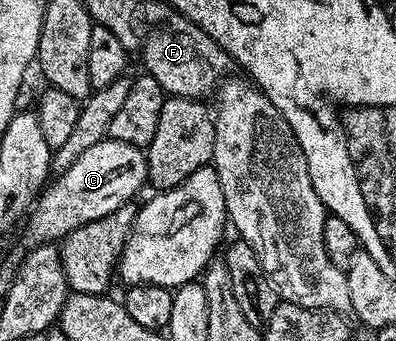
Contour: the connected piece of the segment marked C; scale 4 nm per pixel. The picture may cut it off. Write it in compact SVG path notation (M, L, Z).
M117 139L98 141L70 169L59 172L39 192L24 227L25 248L55 244L90 221L98 221L114 209L129 206L148 183L148 156L134 145Z

